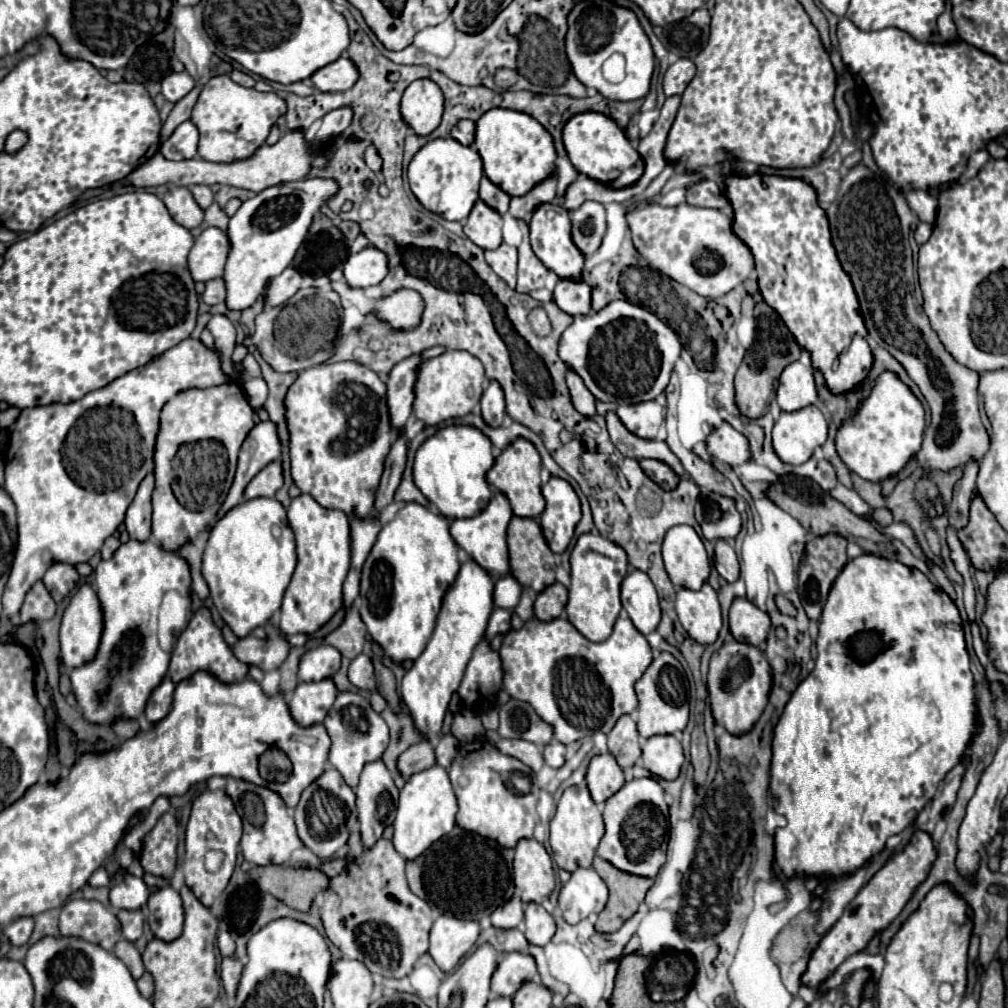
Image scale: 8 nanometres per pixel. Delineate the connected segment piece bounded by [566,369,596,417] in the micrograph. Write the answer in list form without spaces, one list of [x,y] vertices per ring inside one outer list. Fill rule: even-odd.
[[[566,371],[566,385],[572,397],[572,405],[574,409],[582,415],[582,417],[594,417],[596,415],[596,399],[592,397],[592,393],[586,389],[586,385],[582,383],[582,379],[574,373],[574,371]]]

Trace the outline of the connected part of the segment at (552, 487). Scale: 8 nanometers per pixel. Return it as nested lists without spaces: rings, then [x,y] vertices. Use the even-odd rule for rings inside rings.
[[[550,477],[550,481],[546,485],[542,485],[542,495],[546,499],[546,509],[540,515],[540,527],[552,531],[552,539],[548,543],[552,553],[564,553],[564,549],[570,545],[570,539],[574,535],[574,527],[582,517],[578,495],[574,493],[572,485],[560,477]]]

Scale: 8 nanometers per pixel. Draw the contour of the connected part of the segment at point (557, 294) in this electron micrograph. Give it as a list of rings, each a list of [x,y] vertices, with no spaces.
[[[560,279],[554,289],[554,303],[570,313],[590,313],[590,287],[584,279],[580,281],[564,281]]]

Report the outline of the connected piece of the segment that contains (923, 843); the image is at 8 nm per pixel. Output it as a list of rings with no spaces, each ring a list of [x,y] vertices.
[[[918,829],[912,835],[910,843],[900,853],[894,853],[888,859],[888,863],[864,885],[864,889],[858,891],[858,895],[848,903],[848,907],[844,909],[844,913],[836,921],[836,925],[822,937],[820,945],[816,947],[816,951],[810,957],[802,983],[808,987],[818,987],[818,983],[828,979],[848,955],[862,951],[868,945],[868,941],[874,937],[874,933],[888,927],[900,915],[900,911],[906,907],[906,903],[912,899],[914,889],[918,889],[926,881],[934,861],[936,861],[934,839],[930,833]]]

